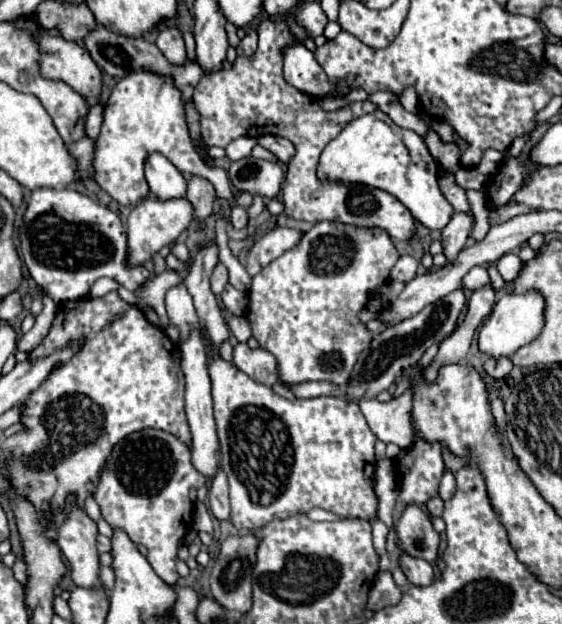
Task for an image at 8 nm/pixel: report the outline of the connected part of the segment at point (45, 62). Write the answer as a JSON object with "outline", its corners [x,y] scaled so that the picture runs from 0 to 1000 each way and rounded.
{"outline":[[[78,46],[68,50],[68,72],[71,72],[71,120],[78,127],[114,130],[135,149],[153,155],[160,168],[178,165],[174,155],[178,155],[178,139],[181,139],[181,114],[160,95],[160,85],[146,72],[139,72],[132,66],[121,66],[114,59],[107,59],[107,56],[89,56]]]}

